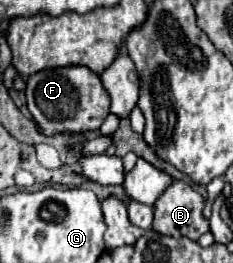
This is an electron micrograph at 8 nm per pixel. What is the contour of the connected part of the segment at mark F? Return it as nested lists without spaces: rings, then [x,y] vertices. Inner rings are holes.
[[[65,66],[35,72],[27,78],[25,94],[27,94],[27,108],[37,124],[37,130],[47,136],[61,132],[83,134],[99,130],[111,106],[109,92],[105,90],[101,78],[87,66]]]

